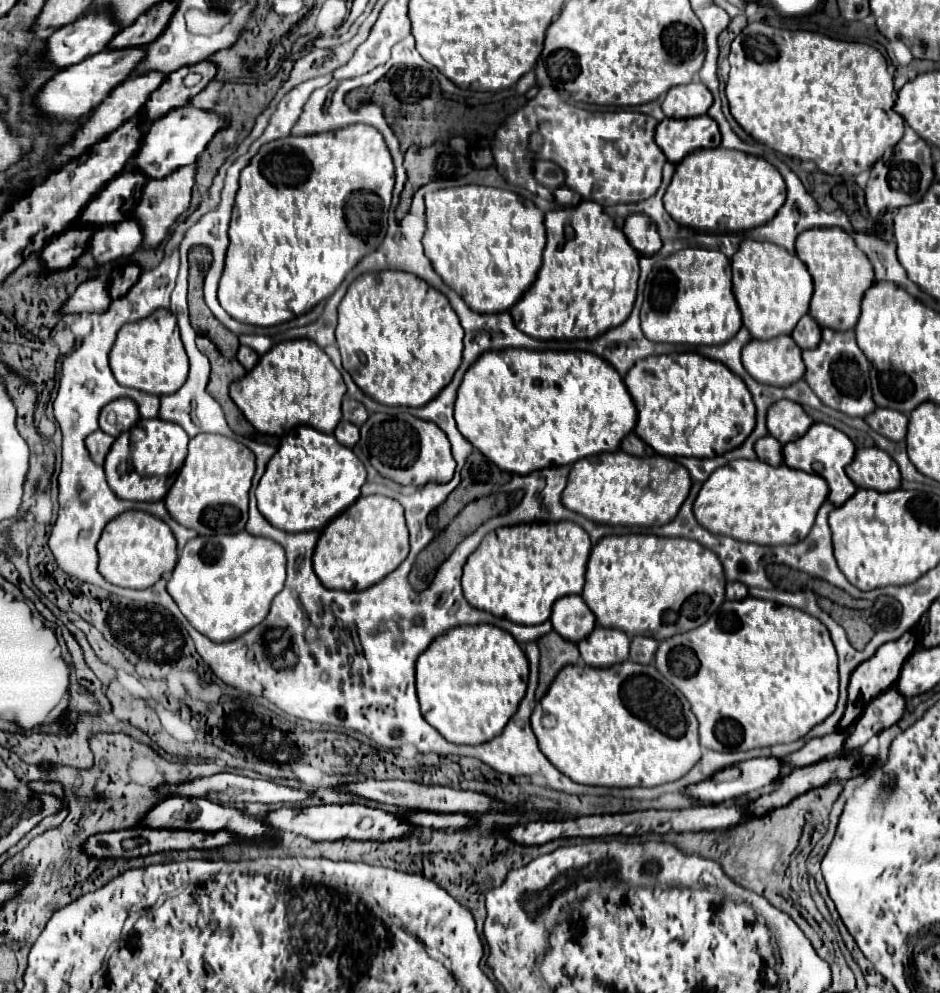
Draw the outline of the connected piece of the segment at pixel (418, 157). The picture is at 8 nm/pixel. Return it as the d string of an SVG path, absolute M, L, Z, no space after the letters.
M411 146L407 150L405 168L407 168L407 176L409 178L407 178L407 184L405 184L403 192L401 192L401 200L405 200L403 202L403 212L409 210L409 200L411 200L413 192L435 178L437 158L439 158L439 152L437 152L435 146L431 146L431 148Z

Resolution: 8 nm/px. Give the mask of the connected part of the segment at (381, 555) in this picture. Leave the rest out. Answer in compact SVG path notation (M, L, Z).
M361 496L323 530L313 554L313 568L323 586L333 590L363 590L393 572L409 554L409 532L403 506L387 496Z

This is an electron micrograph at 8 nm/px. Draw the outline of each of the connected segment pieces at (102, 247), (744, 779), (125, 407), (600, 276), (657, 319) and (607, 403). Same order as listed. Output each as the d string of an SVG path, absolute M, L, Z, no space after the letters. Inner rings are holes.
M135 218L117 222L113 226L99 228L91 240L89 252L95 256L97 264L113 262L121 256L131 256L143 240L143 230Z
M757 758L749 762L733 764L725 770L719 770L711 780L689 786L687 794L699 802L723 802L753 790L761 790L767 784L773 784L785 772L785 764L779 758Z
M119 398L109 402L99 416L99 426L103 432L117 438L121 432L135 426L139 420L137 404L131 398Z
M595 202L545 212L547 246L533 286L511 308L515 326L537 340L597 338L629 318L637 294L639 254Z
M687 248L657 260L645 286L641 328L651 342L669 344L721 344L741 328L741 314L731 292L729 258L717 250Z
M511 348L511 350L491 350L483 354L463 376L463 382L457 390L457 400L455 400L455 422L459 432L465 436L467 442L473 444L475 450L479 450L485 458L489 458L495 466L507 472L515 474L529 474L533 470L549 468L549 466L563 466L563 464L573 464L585 456L591 454L601 454L601 452L615 452L619 450L621 440L635 428L635 406L631 402L631 396L627 394L627 388L615 370L603 358L591 352L535 352L535 350L523 350L523 348Z

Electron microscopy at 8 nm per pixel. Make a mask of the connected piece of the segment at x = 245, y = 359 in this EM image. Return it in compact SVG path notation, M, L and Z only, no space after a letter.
M241 346L241 348L239 348L239 354L237 354L237 360L245 366L245 370L251 370L251 368L257 364L259 356L257 356L255 350L251 350L249 346Z

